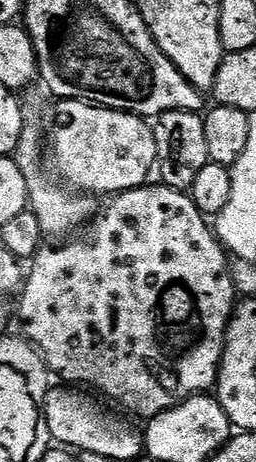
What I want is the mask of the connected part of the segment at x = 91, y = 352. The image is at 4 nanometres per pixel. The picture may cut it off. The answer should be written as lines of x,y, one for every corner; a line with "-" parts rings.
148,184
138,186
135,190
126,190
123,194
116,194
108,202
111,203
108,204
107,210
100,209
94,215
95,231
88,238
79,238
76,242
65,243
64,246
44,245
36,252
34,258
30,259
29,273
18,295
20,298
19,306
17,302
17,318
18,321
19,318
23,321
22,333
26,341
43,355
48,371
54,377
56,374
67,381
64,383
74,384
79,388
90,388
96,395
104,399
112,398
117,405
124,406
128,410
128,415
136,414
137,417
143,418
142,420
150,420
161,412
181,405
187,398
206,395
210,391
207,389
210,386
212,389
218,383
219,369
227,347
227,329
237,305
235,275
232,263
227,263
228,251
219,241
212,223
191,199
190,193
174,190
173,187
162,184

